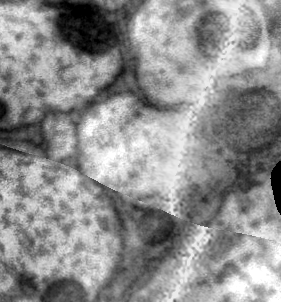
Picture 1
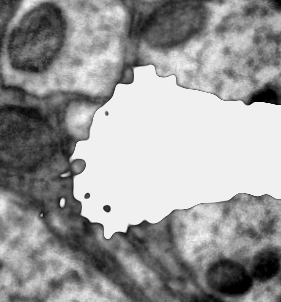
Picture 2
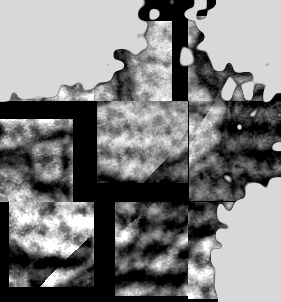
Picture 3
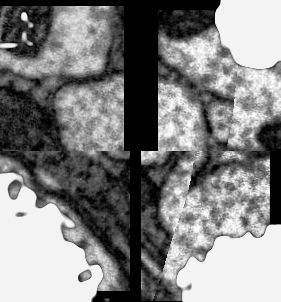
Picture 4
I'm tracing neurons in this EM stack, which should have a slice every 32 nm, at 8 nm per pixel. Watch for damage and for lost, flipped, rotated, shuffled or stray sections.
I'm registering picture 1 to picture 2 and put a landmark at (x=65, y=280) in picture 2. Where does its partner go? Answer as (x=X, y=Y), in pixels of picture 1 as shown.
(x=236, y=273)

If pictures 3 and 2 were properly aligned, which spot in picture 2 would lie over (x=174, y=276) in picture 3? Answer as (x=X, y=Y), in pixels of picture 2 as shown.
(x=137, y=294)

